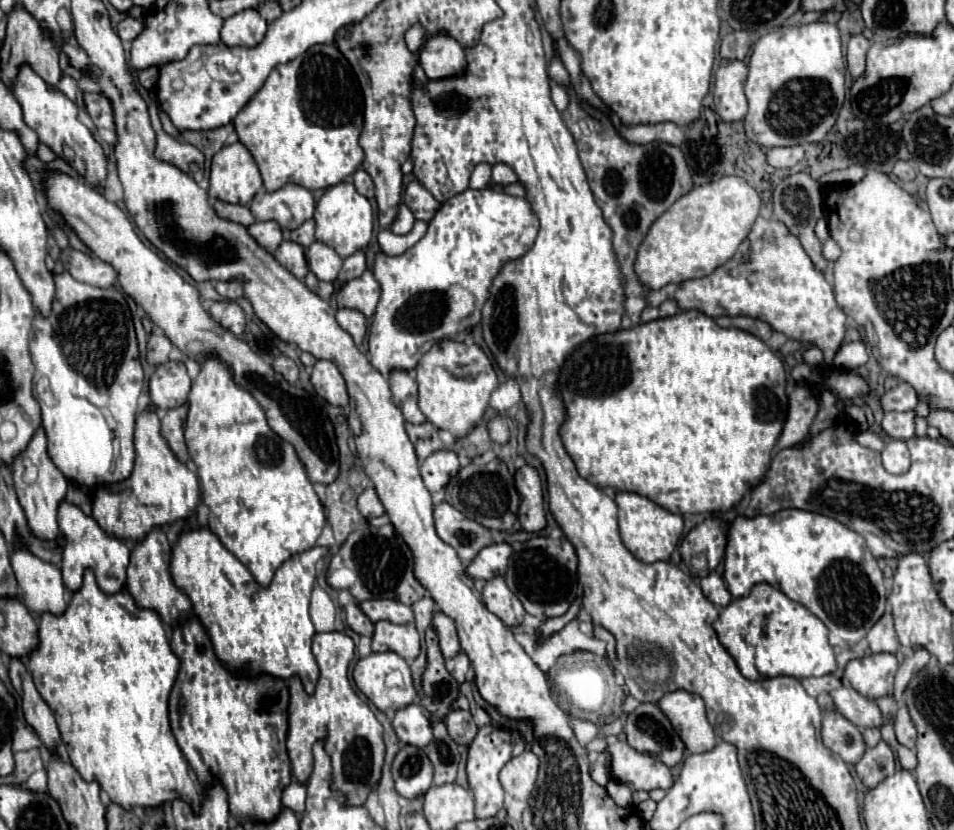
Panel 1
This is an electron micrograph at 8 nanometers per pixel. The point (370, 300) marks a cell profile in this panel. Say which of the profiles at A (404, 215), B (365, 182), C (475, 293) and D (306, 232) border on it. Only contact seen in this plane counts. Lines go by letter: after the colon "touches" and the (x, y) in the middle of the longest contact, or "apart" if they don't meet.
A: apart
B: apart
C: touches (380, 292)
D: apart

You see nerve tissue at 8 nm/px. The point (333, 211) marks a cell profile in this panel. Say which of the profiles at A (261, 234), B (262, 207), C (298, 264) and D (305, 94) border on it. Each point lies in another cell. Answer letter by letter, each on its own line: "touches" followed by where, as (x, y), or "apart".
A: apart
B: touches (314, 207)
C: apart
D: touches (335, 184)

